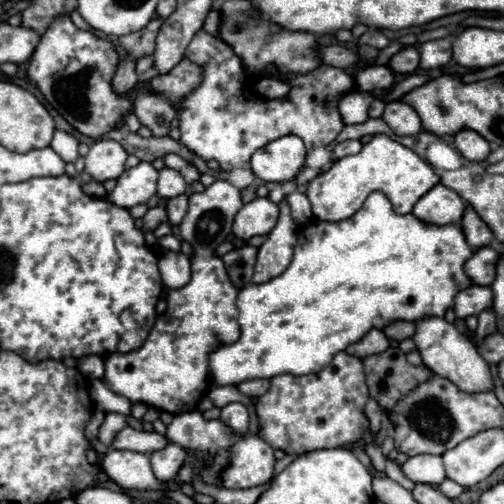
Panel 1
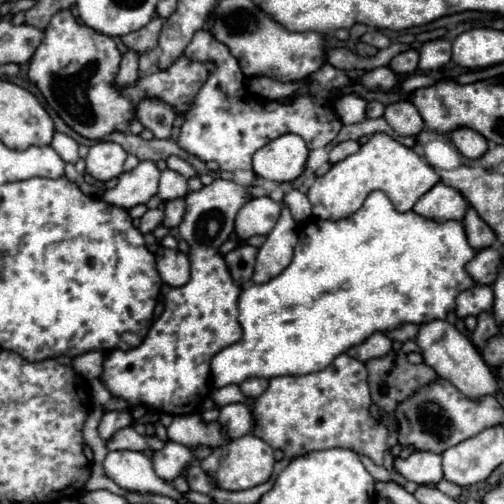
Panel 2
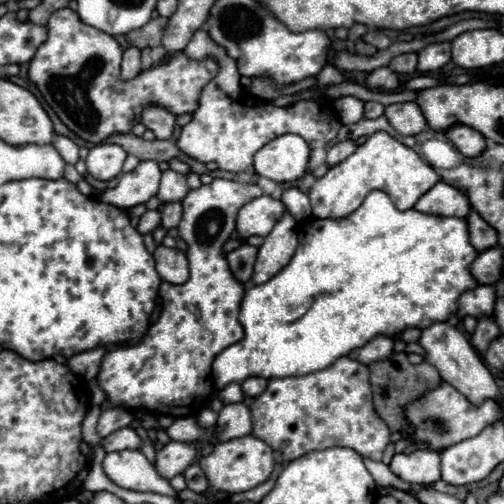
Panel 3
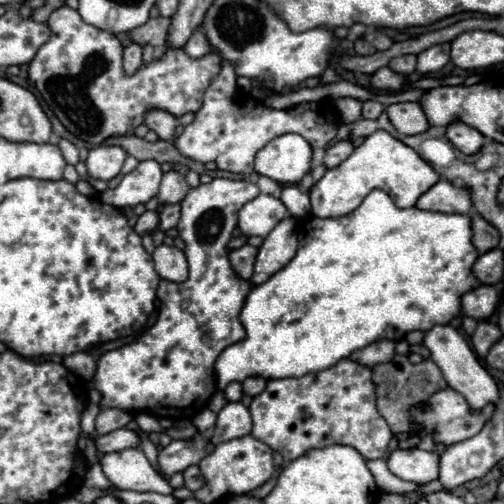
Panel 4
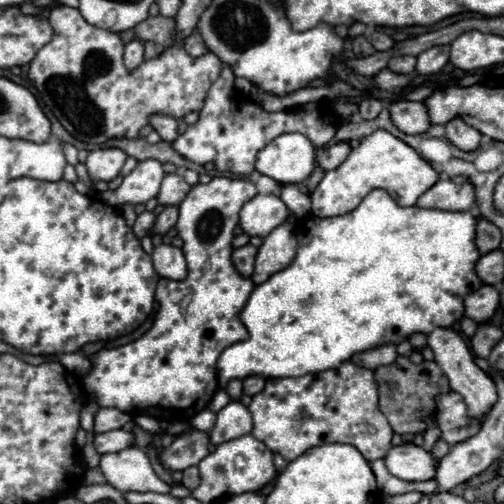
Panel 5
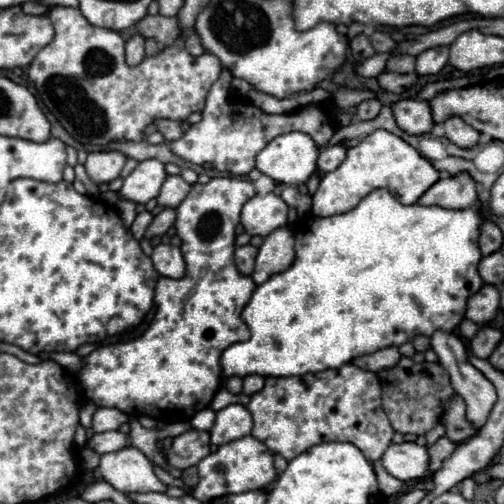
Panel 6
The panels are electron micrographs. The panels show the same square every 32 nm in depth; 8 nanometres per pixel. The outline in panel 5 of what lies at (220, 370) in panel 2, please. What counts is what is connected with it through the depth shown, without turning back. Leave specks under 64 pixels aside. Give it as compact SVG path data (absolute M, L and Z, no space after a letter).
M372 190L356 210L344 216L310 216L298 222L296 258L288 268L258 284L240 312L240 320L250 334L248 340L228 346L216 362L220 388L226 388L230 380L244 380L254 374L288 378L322 372L336 368L336 364L348 360L352 354L364 352L364 348L386 342L400 344L410 334L428 334L436 326L450 328L464 314L462 298L482 284L474 272L480 252L474 244L472 224L476 224L472 212L402 208L384 190Z

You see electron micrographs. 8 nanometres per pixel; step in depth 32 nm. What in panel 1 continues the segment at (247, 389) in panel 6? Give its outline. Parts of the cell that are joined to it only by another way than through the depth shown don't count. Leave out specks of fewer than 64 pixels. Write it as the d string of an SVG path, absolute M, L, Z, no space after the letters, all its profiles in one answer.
M246 380L246 382L238 384L238 390L252 398L264 396L268 392L268 388L270 388L270 380Z

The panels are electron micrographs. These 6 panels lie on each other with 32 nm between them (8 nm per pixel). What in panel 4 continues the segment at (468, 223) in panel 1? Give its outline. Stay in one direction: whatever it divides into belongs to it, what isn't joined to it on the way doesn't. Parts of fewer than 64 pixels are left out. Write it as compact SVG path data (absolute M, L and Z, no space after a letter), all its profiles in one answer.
M472 214L472 244L476 246L476 250L480 250L480 254L492 250L498 246L500 234L498 230L488 224L480 214Z

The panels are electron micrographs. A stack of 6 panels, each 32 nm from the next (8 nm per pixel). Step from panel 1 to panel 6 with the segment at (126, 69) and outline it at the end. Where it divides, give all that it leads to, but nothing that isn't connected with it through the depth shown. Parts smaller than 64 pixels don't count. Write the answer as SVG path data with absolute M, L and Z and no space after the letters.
M134 34L126 42L126 64L138 66L144 60L144 38L140 34Z

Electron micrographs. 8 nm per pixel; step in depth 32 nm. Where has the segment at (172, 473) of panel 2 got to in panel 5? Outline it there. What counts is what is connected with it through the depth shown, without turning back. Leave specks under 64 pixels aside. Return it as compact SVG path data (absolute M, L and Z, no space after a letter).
M192 430L190 434L182 434L174 438L174 442L160 452L160 464L166 472L186 470L188 466L196 466L208 454L208 434L200 430Z

